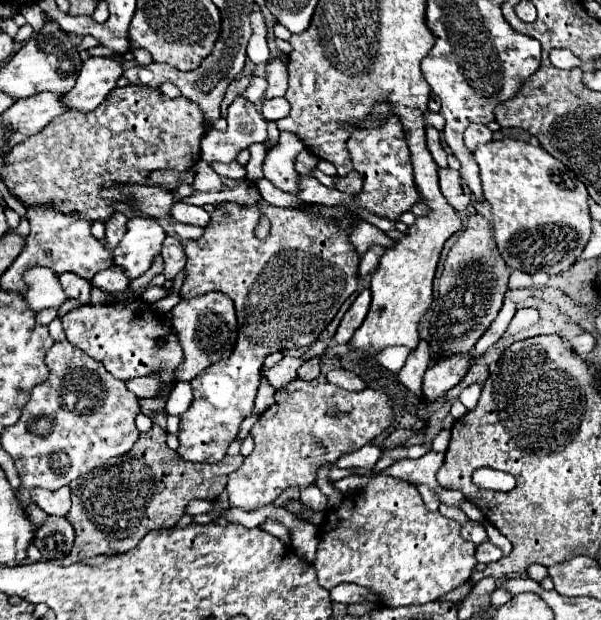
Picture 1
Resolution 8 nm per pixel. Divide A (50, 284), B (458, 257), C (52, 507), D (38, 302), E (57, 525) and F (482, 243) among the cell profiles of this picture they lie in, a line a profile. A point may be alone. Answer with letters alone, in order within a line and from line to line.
A D
B F
C
E

